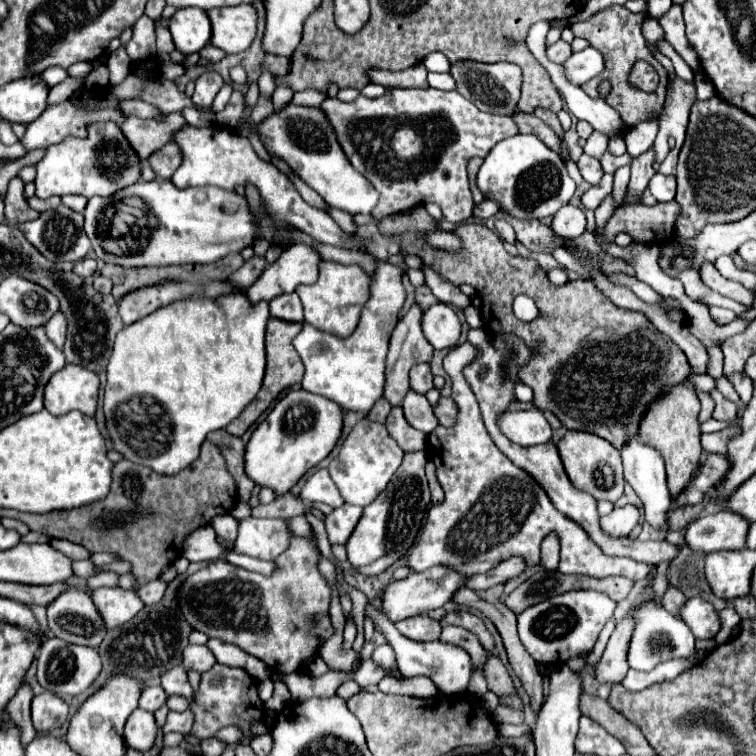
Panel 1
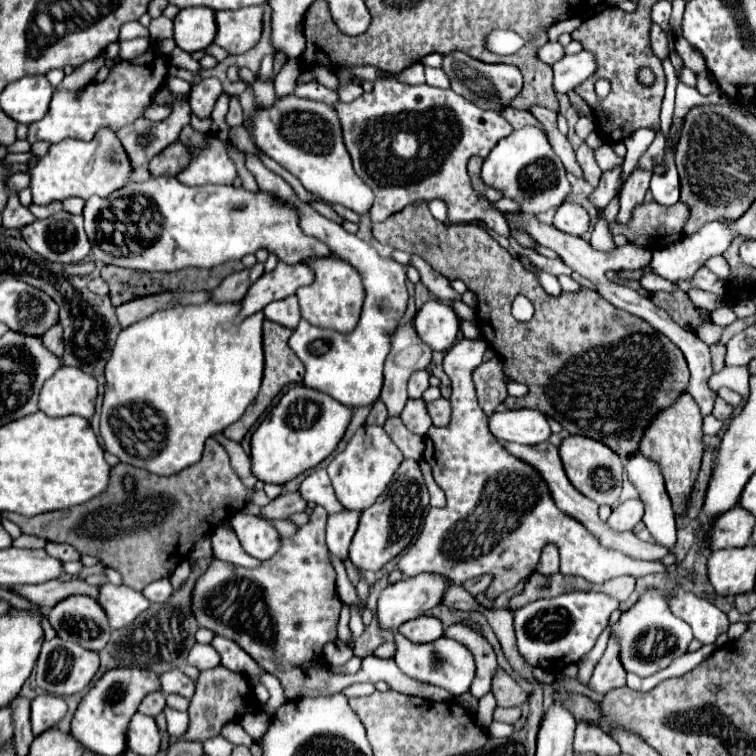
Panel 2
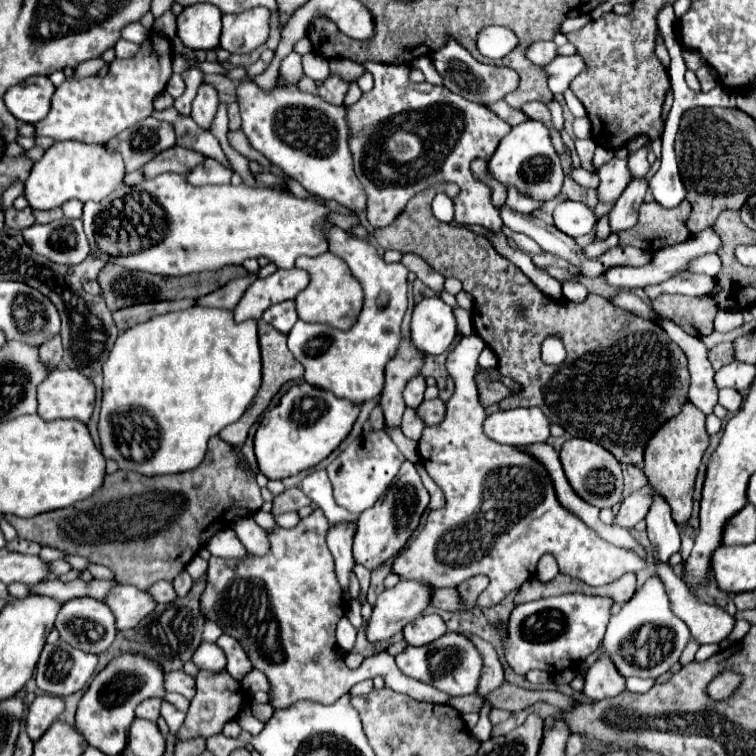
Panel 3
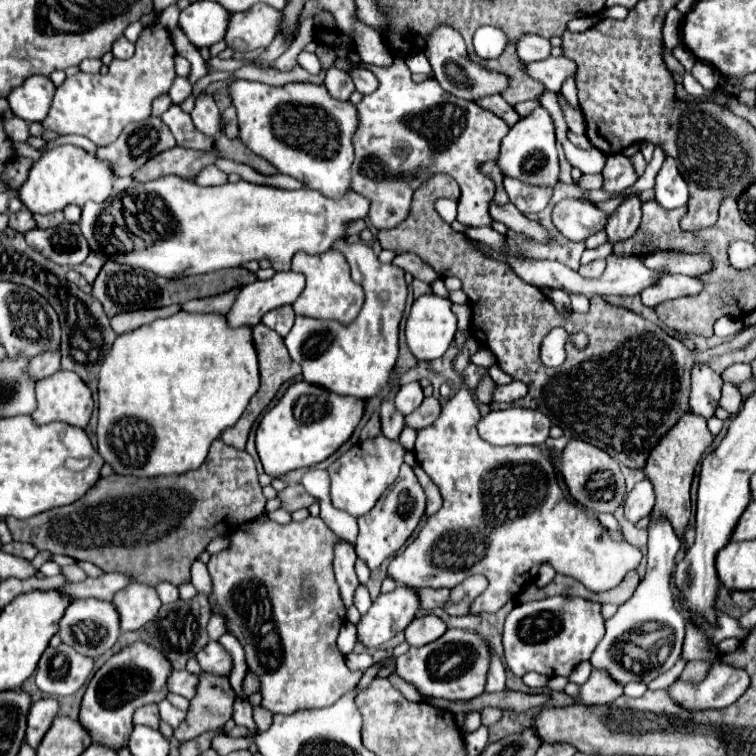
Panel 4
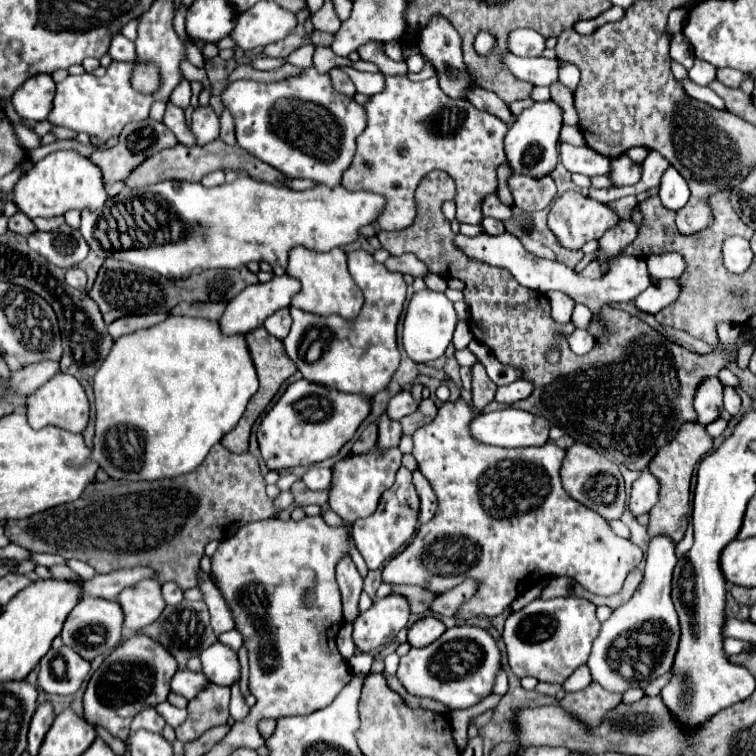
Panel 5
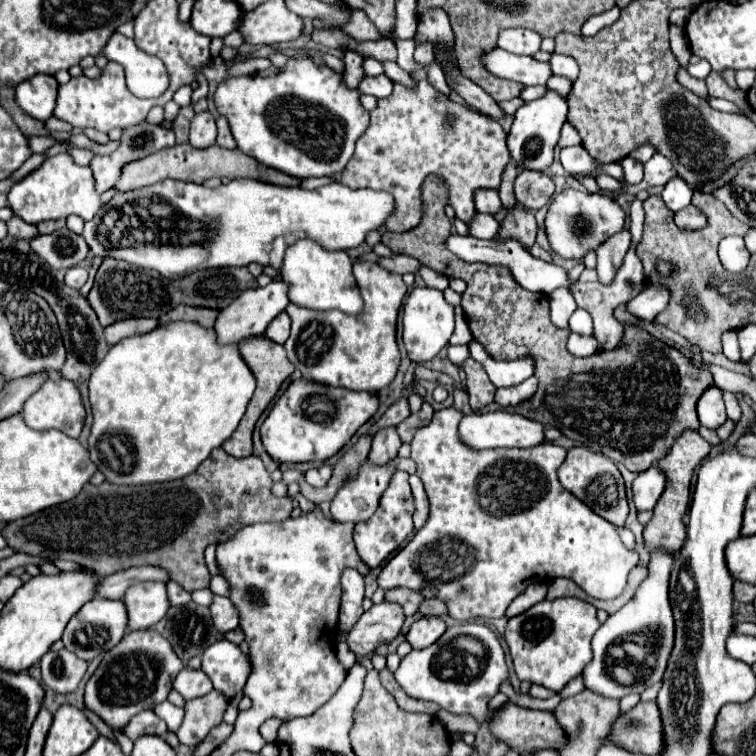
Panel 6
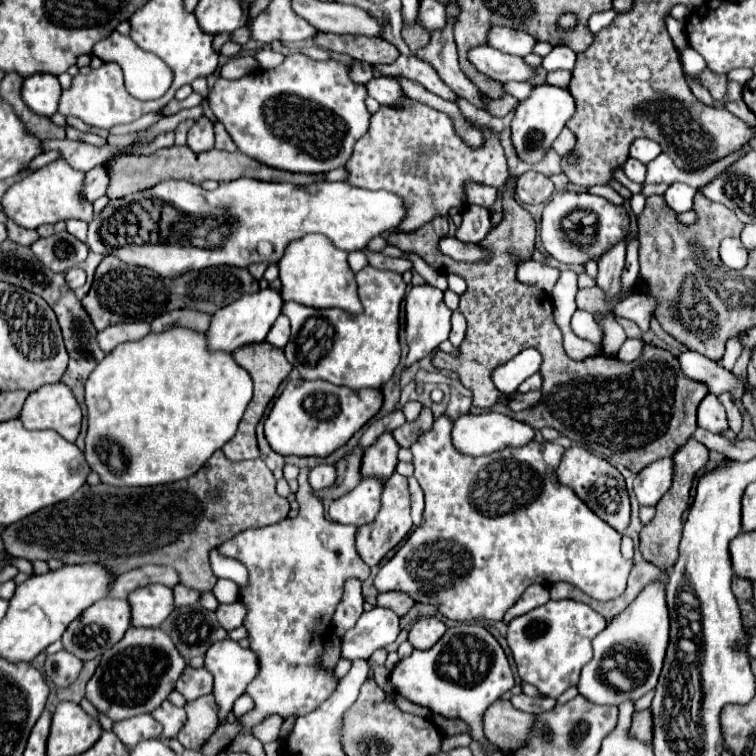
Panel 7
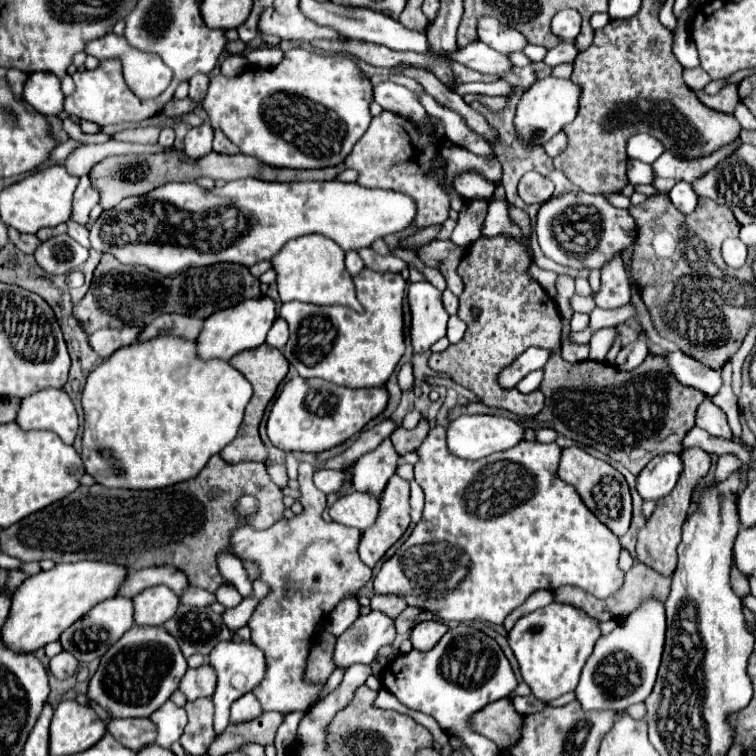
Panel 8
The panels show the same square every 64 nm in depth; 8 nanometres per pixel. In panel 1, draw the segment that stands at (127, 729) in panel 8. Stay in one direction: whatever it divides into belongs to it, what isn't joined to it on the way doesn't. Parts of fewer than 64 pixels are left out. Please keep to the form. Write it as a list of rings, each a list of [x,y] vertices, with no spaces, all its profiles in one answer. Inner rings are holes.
[[[148,686],[140,696],[140,708],[146,712],[156,712],[164,702],[166,702],[166,692],[162,690],[162,686]]]

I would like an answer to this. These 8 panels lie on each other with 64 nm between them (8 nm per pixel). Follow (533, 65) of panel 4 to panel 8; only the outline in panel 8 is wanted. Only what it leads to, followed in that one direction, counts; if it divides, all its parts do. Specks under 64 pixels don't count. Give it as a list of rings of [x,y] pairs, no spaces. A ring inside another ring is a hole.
[[[474,40],[472,44],[468,44],[464,48],[456,48],[454,52],[444,52],[442,56],[446,56],[452,62],[458,62],[458,64],[464,64],[468,68],[474,68],[478,72],[484,72],[484,74],[502,76],[506,70],[512,68],[512,64],[510,64],[506,54],[500,54],[500,52],[488,48],[480,40]]]

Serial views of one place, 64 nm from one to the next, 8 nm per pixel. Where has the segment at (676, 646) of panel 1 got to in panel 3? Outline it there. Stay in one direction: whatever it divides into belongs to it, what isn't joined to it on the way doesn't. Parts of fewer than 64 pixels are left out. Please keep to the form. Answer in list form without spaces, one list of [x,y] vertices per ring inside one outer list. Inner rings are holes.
[[[654,574],[644,582],[642,588],[636,590],[636,594],[622,606],[622,610],[610,618],[598,658],[608,656],[624,678],[658,678],[678,662],[688,640],[688,626],[670,610],[664,582],[658,574]]]

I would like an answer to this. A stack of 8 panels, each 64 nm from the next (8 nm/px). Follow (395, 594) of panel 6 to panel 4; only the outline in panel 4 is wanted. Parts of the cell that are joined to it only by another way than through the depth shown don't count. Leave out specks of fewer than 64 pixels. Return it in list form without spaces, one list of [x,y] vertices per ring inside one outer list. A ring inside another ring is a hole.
[[[420,588],[416,590],[418,594],[418,602],[420,602],[420,610],[434,610],[440,608],[446,600],[448,600],[448,590],[430,590],[430,588]]]

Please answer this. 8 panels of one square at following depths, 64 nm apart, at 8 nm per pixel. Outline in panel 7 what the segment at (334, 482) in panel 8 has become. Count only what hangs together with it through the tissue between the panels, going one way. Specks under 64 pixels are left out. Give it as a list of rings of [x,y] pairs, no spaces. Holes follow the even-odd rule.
[[[322,464],[310,470],[310,484],[312,489],[319,491],[332,486],[336,482],[336,468]]]

